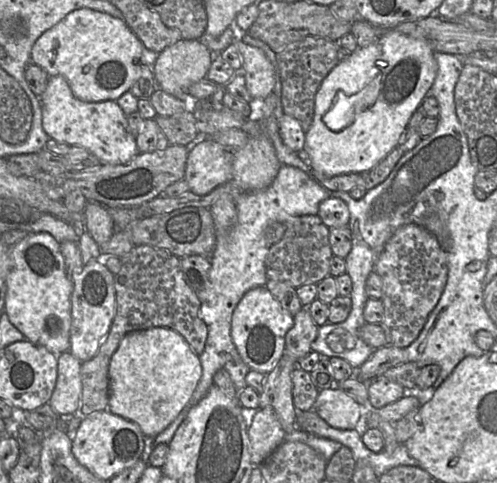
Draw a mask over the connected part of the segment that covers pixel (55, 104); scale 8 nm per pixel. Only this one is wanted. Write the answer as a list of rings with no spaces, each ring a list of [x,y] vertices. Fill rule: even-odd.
[[[51,76],[40,97],[42,126],[50,139],[68,146],[84,148],[96,156],[103,165],[124,165],[139,154],[135,136],[128,126],[128,117],[116,101],[87,103],[78,100],[67,81]]]

